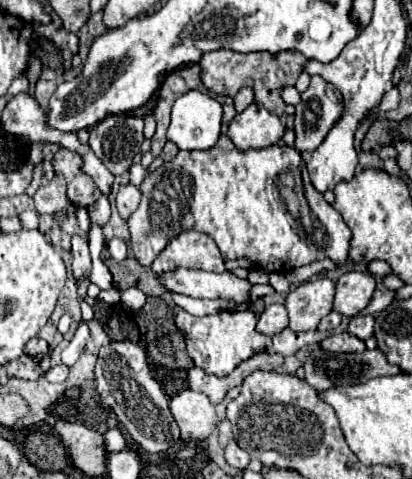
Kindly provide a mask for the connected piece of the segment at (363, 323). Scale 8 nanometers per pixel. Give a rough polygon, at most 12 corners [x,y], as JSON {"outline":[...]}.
{"outline":[[354,317],[348,333],[358,339],[374,335],[374,317]]}

